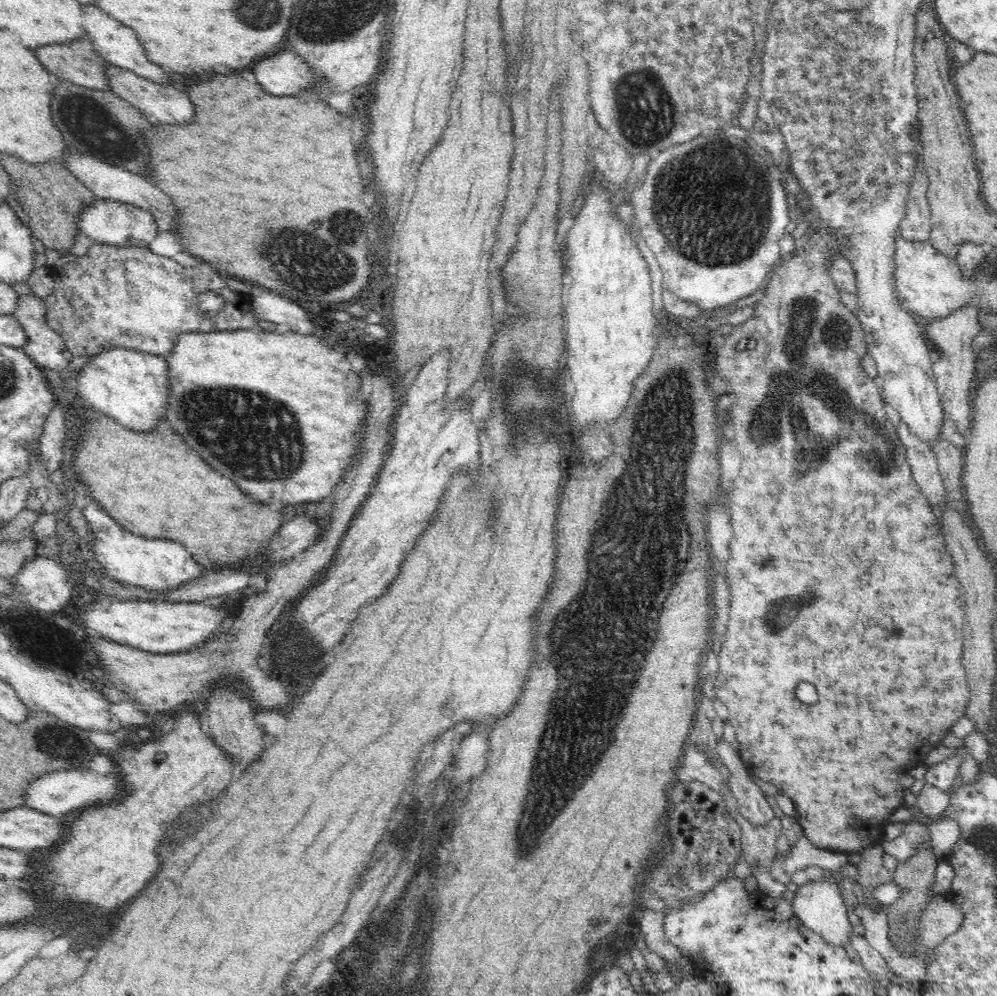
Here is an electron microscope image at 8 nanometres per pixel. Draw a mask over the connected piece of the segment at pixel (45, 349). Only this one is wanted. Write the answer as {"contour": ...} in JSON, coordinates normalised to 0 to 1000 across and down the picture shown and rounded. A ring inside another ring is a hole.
{"contour":[[[34,295],[20,296],[13,318],[24,330],[28,341],[21,347],[35,364],[50,371],[67,369],[74,355],[66,349],[63,339],[45,322],[43,300]]]}

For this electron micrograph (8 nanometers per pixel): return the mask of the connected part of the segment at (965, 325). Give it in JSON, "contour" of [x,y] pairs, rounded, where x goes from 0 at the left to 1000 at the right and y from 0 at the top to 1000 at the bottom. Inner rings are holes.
{"contour":[[[971,303],[967,309],[955,313],[953,317],[926,321],[924,324],[929,340],[933,345],[939,345],[945,351],[941,363],[935,365],[935,373],[940,384],[946,412],[952,416],[953,422],[956,423],[965,438],[974,433],[975,414],[971,398],[975,395],[972,390],[977,388],[975,379],[977,378],[979,362],[974,343],[984,331],[982,317],[982,309]]]}

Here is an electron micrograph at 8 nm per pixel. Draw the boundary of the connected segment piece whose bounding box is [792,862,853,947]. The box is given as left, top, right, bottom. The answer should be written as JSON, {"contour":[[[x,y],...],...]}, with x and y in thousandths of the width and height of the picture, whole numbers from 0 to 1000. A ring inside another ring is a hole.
{"contour":[[[853,865],[841,874],[835,874],[834,881],[821,885],[810,885],[808,888],[801,889],[794,904],[796,918],[804,930],[822,938],[829,947],[843,951],[853,948],[852,940],[856,937],[855,928],[851,925],[851,911],[842,895],[842,886],[846,881],[845,876],[850,869],[853,869]]]}

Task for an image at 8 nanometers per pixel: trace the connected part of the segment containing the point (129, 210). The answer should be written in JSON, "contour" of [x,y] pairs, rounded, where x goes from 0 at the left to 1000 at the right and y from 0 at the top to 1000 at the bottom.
{"contour":[[[112,200],[95,201],[77,219],[77,228],[84,237],[97,244],[115,247],[150,247],[159,231],[154,216],[132,205]]]}

